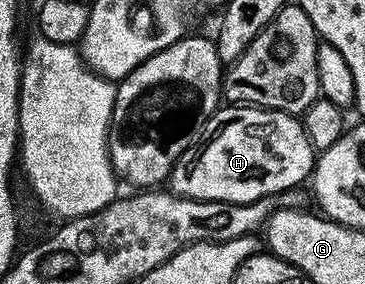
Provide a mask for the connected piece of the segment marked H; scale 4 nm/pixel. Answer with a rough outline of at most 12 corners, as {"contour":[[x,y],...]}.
{"contour":[[222,105],[174,163],[185,199],[251,203],[301,188],[299,116]]}

